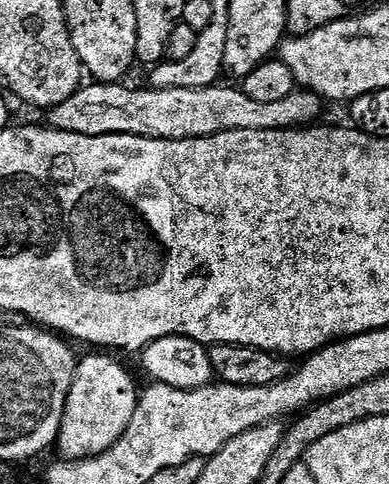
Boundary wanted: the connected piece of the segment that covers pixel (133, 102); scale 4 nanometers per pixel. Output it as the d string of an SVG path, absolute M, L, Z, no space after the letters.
M89 83L71 99L48 110L48 124L64 133L102 137L112 133L154 137L164 141L190 141L227 131L263 131L309 127L321 113L322 98L310 91L294 91L278 102L257 102L237 89L124 89L121 83Z

